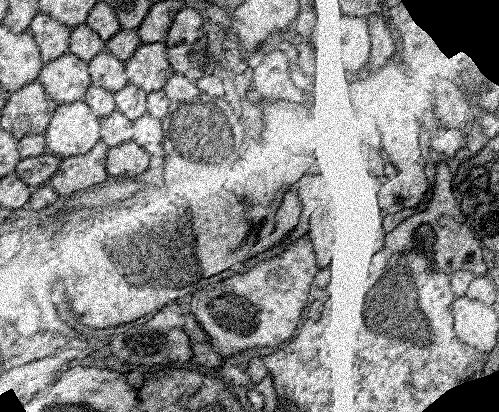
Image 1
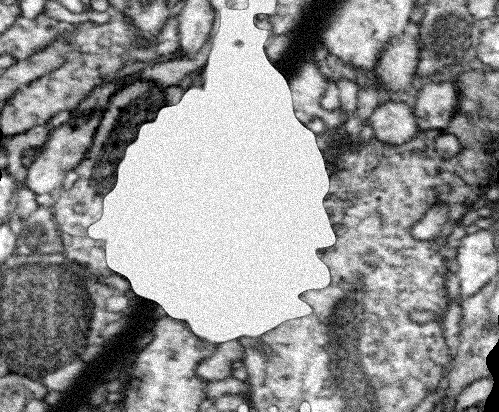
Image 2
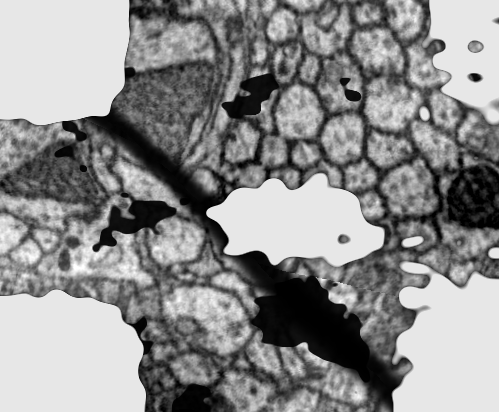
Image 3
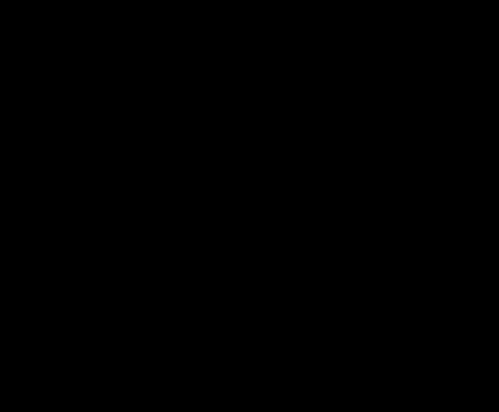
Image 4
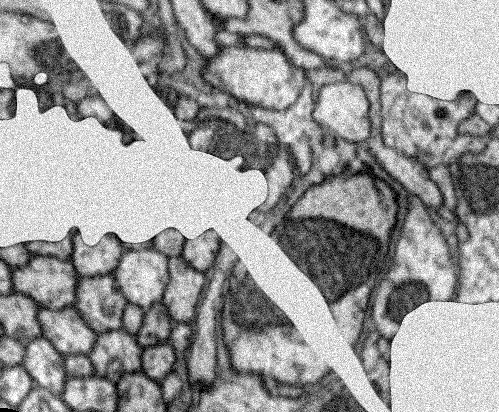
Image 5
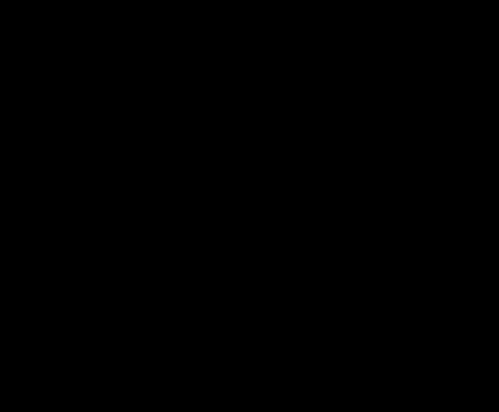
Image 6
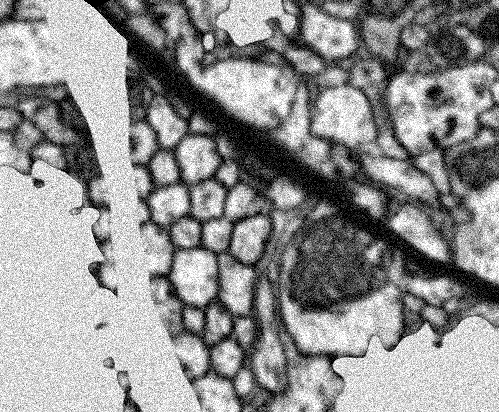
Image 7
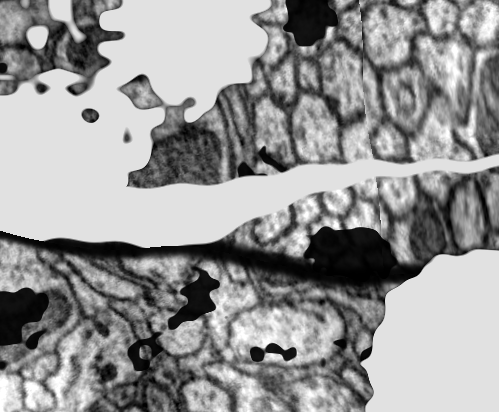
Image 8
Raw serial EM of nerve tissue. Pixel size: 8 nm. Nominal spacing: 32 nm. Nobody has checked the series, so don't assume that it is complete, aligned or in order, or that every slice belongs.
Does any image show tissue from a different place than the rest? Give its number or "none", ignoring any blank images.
2

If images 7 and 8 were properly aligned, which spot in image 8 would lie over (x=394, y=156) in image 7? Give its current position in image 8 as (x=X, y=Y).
(x=128, y=303)

